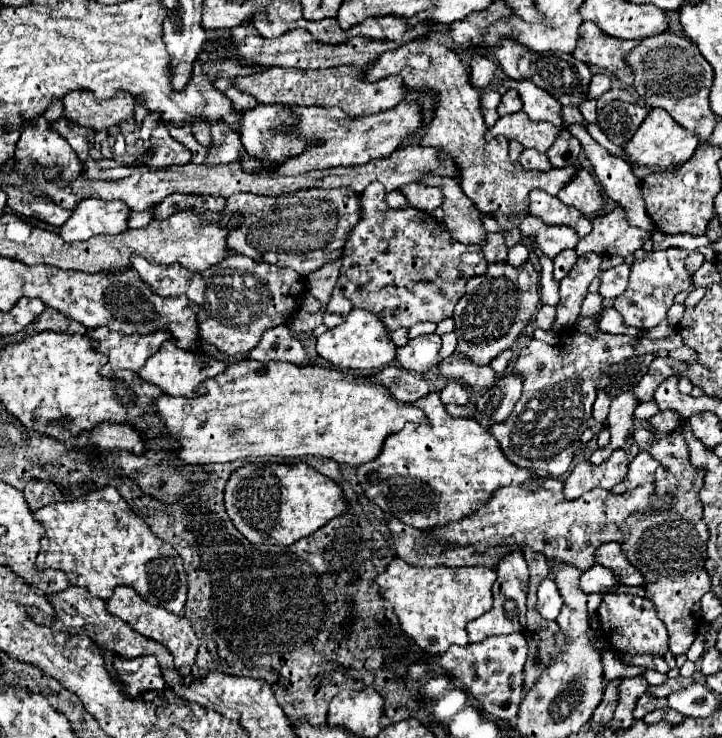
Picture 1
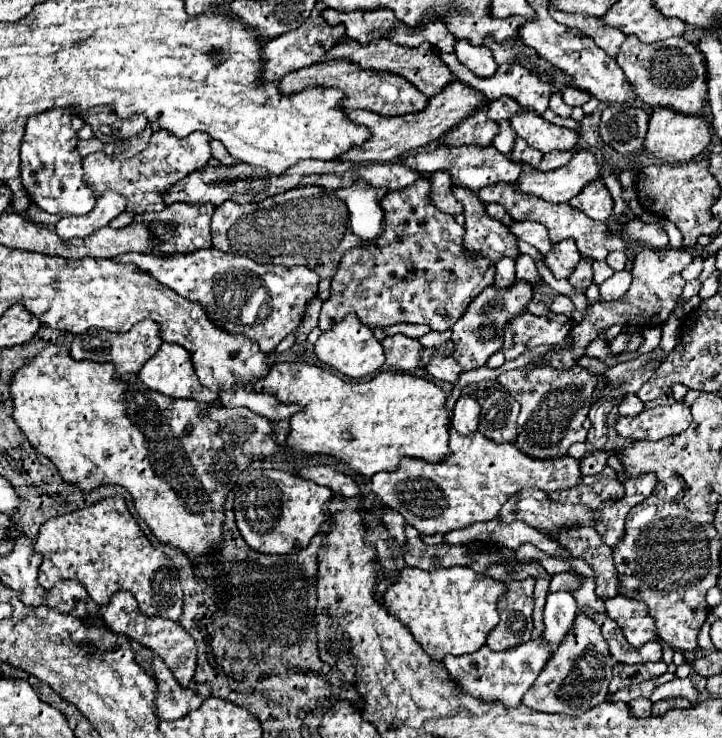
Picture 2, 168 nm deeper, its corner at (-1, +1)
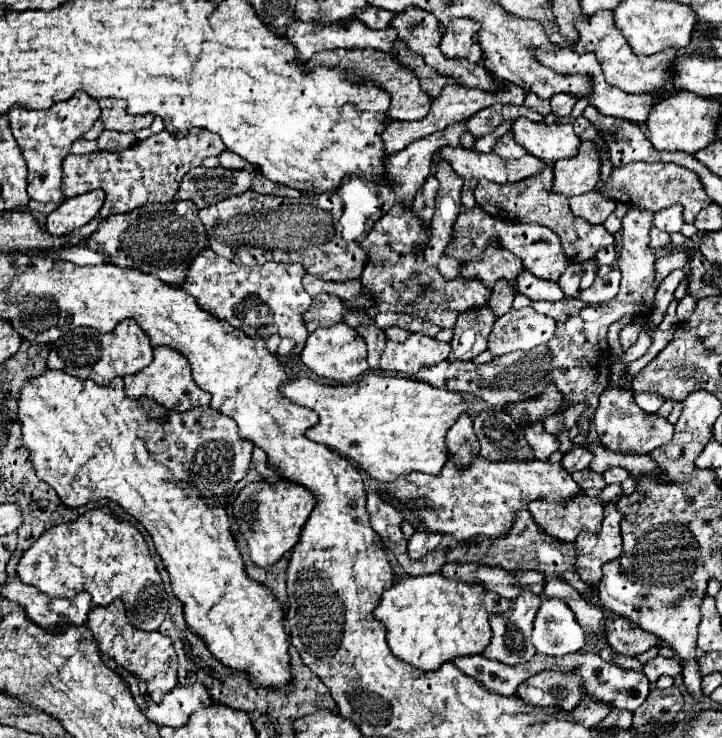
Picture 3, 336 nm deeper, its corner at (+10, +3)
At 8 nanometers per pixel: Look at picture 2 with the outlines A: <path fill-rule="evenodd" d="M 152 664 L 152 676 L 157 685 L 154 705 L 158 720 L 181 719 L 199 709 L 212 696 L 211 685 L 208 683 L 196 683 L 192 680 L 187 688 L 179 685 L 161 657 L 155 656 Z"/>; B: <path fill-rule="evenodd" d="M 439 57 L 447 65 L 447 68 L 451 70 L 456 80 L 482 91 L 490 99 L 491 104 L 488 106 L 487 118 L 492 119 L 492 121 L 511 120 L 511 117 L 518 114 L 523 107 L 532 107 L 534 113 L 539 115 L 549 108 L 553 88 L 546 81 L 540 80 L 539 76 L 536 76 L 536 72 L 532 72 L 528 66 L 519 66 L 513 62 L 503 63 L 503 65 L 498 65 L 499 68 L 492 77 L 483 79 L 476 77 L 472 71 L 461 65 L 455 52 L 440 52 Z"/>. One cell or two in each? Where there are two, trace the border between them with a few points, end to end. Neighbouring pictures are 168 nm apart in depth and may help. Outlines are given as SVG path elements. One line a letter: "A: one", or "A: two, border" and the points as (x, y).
A: one
B: two, border (491, 101), (505, 95), (512, 98), (520, 108)

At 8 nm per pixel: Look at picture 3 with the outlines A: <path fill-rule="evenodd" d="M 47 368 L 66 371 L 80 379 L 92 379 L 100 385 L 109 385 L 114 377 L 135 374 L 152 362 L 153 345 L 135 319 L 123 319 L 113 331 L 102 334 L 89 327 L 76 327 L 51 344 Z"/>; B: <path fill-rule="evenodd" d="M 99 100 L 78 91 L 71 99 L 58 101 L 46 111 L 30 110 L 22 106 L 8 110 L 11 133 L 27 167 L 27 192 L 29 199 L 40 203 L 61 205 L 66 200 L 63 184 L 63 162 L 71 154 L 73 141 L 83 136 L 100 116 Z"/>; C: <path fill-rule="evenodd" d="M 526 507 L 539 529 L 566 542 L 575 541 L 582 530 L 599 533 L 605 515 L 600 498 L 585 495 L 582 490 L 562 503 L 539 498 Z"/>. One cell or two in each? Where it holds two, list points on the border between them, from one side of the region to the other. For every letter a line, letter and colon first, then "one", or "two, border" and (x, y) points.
A: one
B: one
C: one

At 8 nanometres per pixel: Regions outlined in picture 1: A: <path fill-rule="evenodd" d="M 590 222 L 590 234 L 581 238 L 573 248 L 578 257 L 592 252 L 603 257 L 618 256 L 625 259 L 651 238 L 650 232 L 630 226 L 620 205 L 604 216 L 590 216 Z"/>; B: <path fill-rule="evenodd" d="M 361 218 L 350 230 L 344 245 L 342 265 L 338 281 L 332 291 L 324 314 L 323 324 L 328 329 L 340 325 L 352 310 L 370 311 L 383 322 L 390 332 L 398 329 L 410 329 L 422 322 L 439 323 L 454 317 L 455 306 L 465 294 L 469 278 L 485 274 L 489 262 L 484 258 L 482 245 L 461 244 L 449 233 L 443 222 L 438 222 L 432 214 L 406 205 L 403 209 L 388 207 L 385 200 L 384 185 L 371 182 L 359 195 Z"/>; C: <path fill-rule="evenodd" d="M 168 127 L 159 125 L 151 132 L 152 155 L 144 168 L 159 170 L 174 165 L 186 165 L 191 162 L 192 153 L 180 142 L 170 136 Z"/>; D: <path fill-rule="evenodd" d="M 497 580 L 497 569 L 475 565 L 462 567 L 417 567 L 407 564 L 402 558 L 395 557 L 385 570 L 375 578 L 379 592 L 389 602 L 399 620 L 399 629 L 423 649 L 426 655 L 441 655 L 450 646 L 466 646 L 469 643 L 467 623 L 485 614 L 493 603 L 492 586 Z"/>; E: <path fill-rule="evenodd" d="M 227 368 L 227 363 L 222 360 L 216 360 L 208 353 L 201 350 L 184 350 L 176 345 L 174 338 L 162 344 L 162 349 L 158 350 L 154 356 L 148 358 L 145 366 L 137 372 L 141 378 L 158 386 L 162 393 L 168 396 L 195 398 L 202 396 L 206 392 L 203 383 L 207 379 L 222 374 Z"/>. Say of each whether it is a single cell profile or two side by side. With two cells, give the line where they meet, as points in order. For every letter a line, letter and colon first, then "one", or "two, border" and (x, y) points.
A: one
B: one
C: one
D: one
E: one

